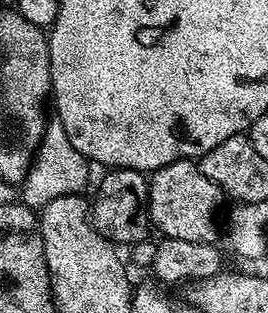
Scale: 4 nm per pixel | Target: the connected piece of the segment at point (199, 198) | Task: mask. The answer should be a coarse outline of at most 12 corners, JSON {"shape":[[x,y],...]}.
{"shape":[[199,163],[151,173],[148,219],[161,237],[208,242],[222,193]]}

